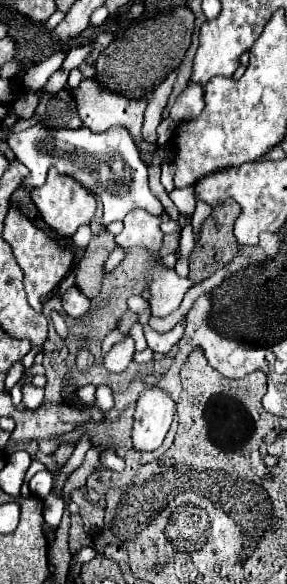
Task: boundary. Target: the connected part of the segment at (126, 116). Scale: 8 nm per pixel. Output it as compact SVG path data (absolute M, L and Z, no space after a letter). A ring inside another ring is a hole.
M83 78L77 88L71 88L71 92L73 92L73 100L75 100L75 104L77 104L77 112L79 112L79 118L81 118L83 126L87 126L87 128L93 130L93 132L101 132L101 130L105 132L105 128L113 126L113 122L121 122L121 124L133 134L137 146L139 146L141 150L145 150L143 160L149 164L151 154L157 150L157 146L145 144L145 142L141 140L141 124L143 124L143 114L145 114L145 108L147 108L147 100L127 98L127 96L123 96L123 94L119 94L119 92L113 92L113 90L105 88L105 86L103 86L101 82L97 82L95 78Z

